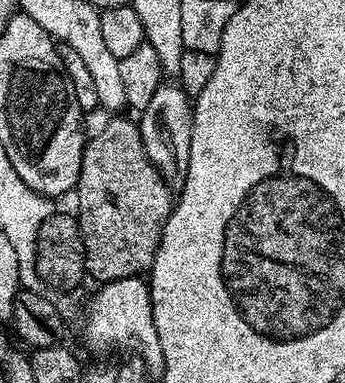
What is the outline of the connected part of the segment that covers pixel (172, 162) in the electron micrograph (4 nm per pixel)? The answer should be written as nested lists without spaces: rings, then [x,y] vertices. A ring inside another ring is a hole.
[[[161,83],[150,98],[150,106],[139,113],[138,127],[146,146],[148,161],[160,172],[160,177],[169,185],[179,186],[188,177],[190,162],[190,138],[192,137],[192,110],[194,104],[176,84]]]

